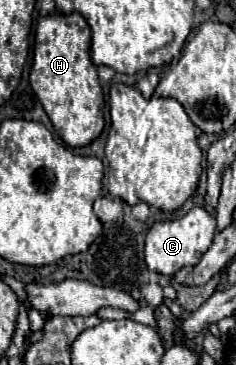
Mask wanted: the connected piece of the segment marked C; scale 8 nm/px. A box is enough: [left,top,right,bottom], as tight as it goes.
[144,207,216,277]

